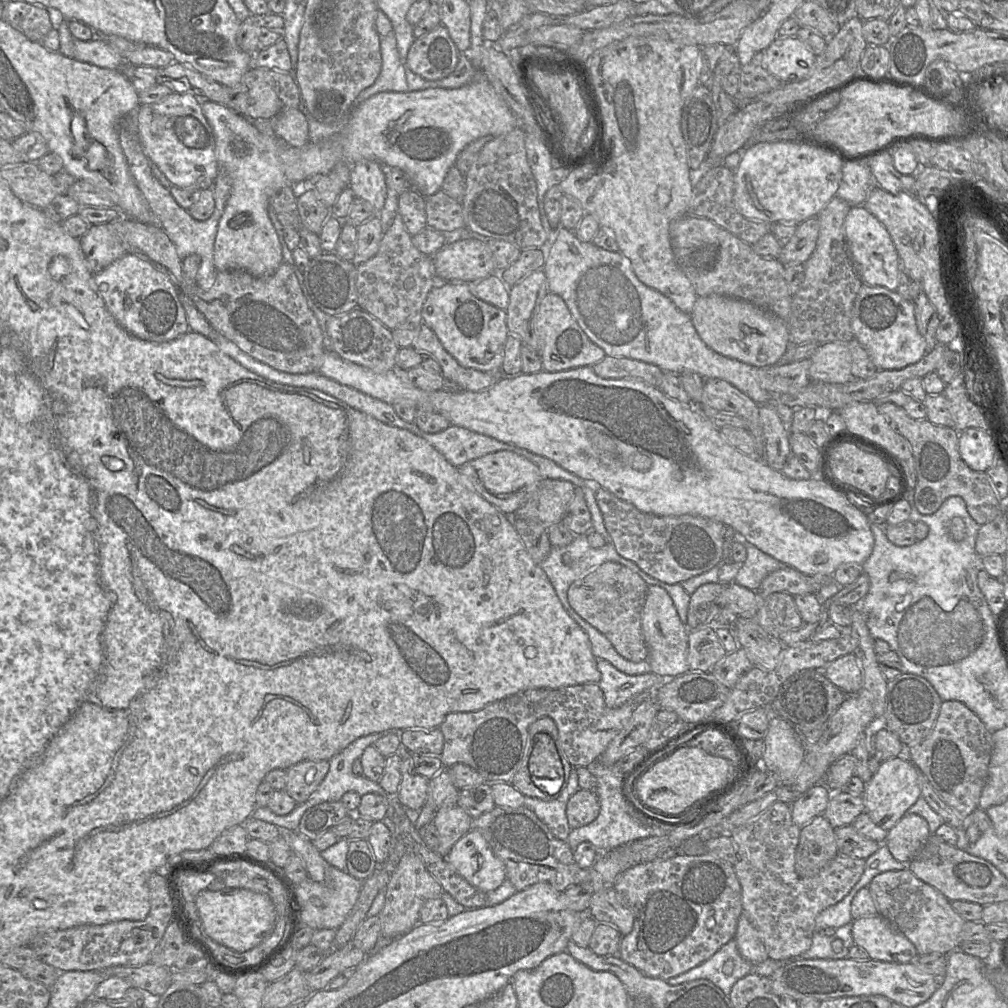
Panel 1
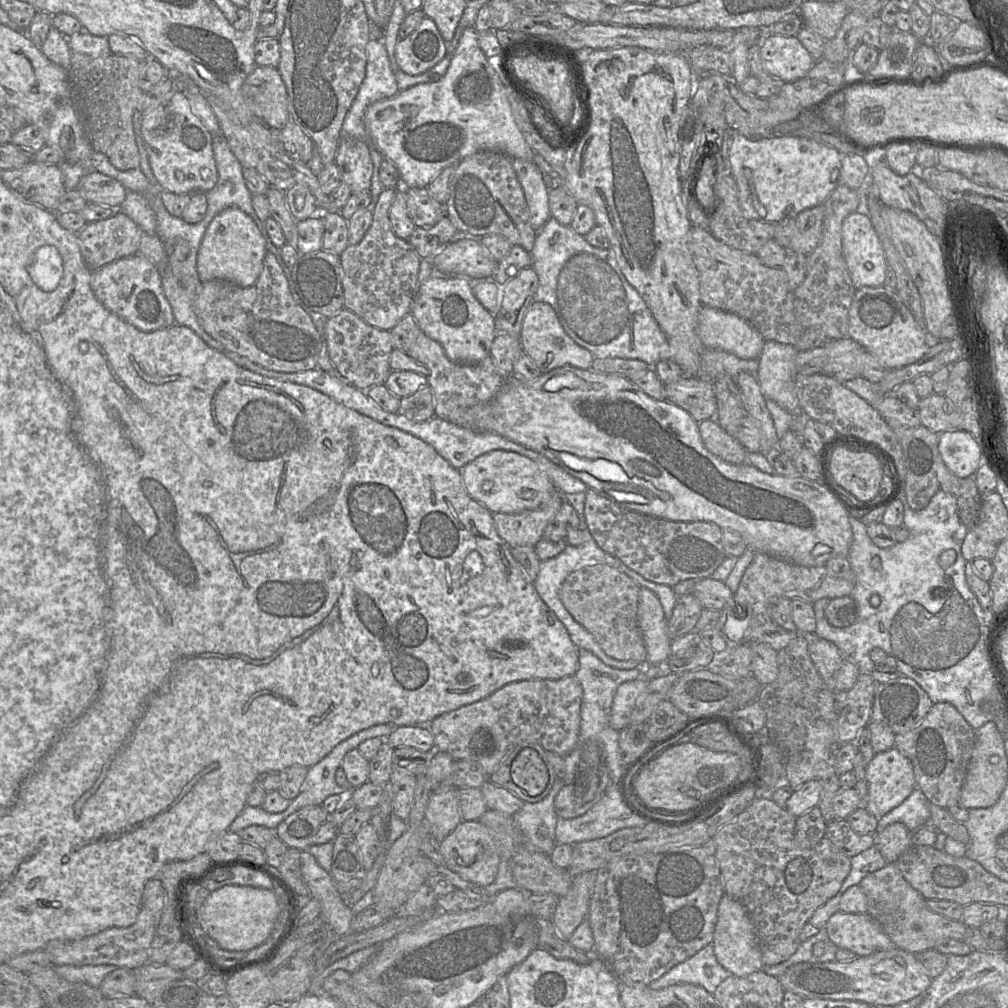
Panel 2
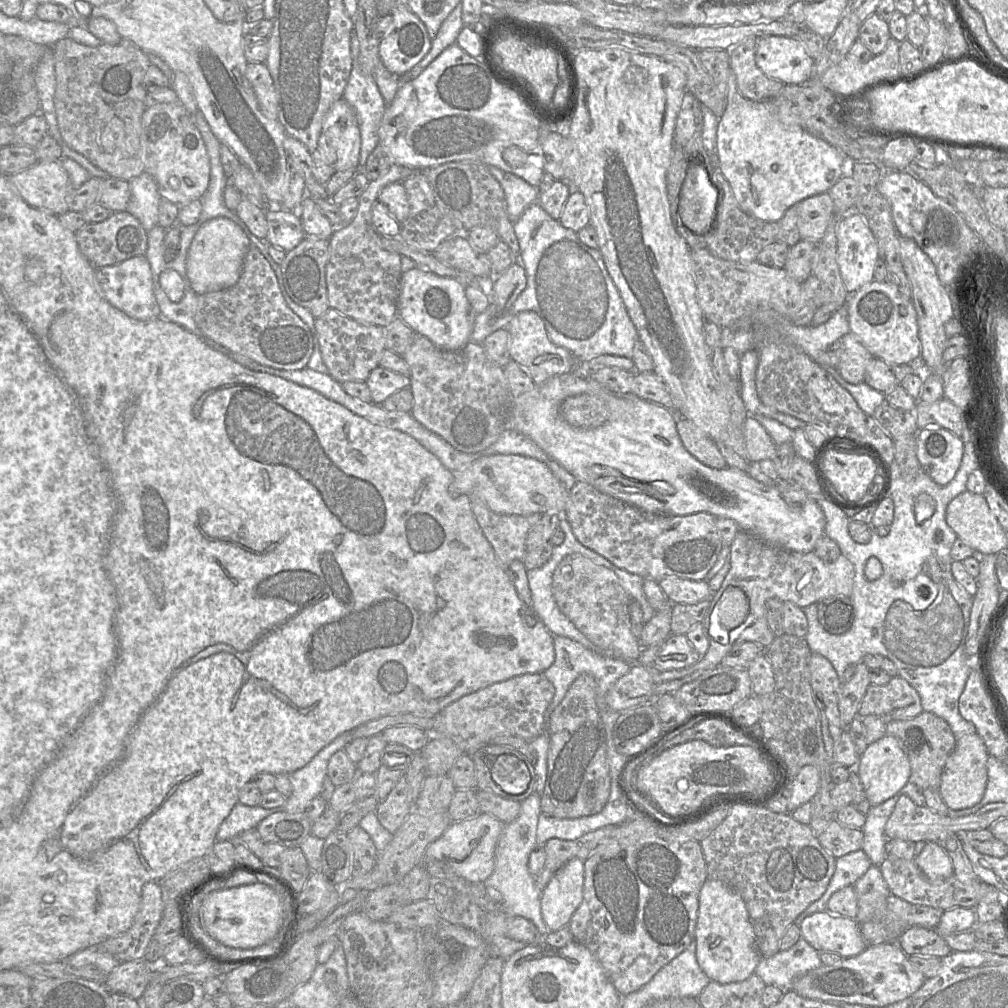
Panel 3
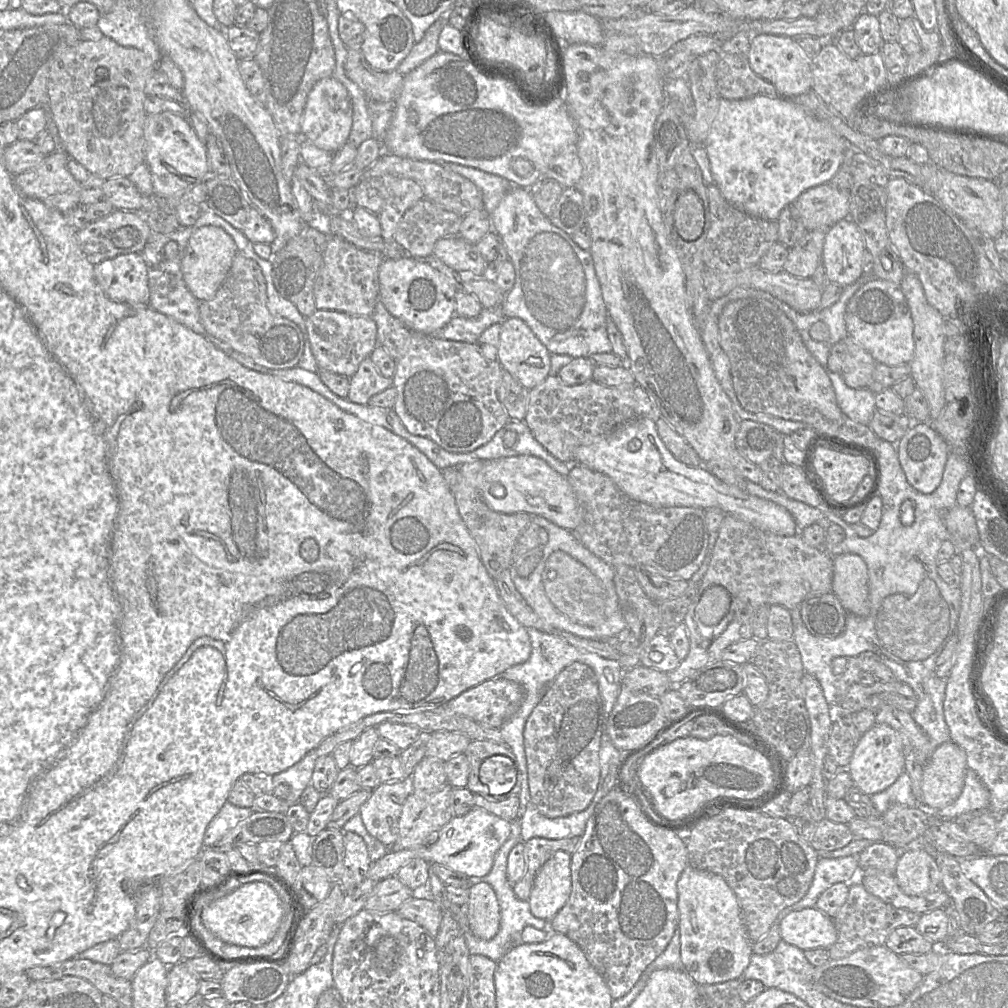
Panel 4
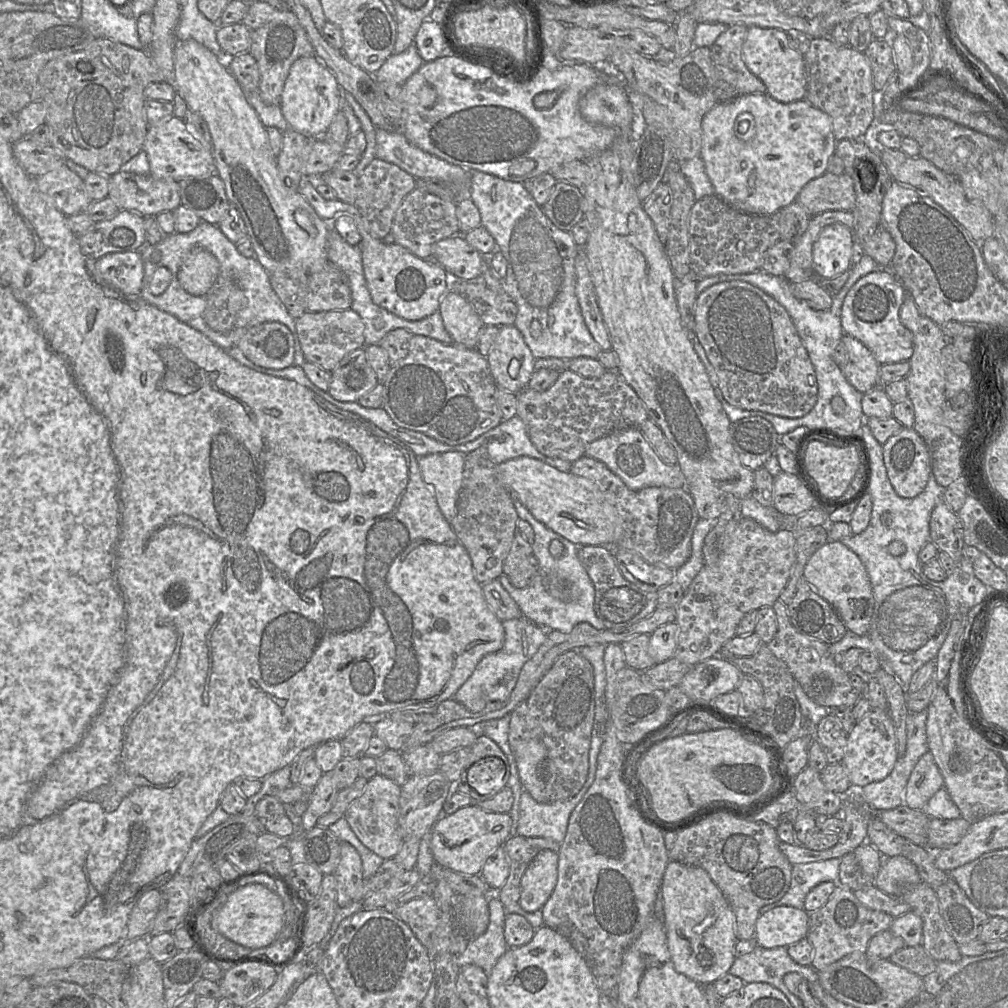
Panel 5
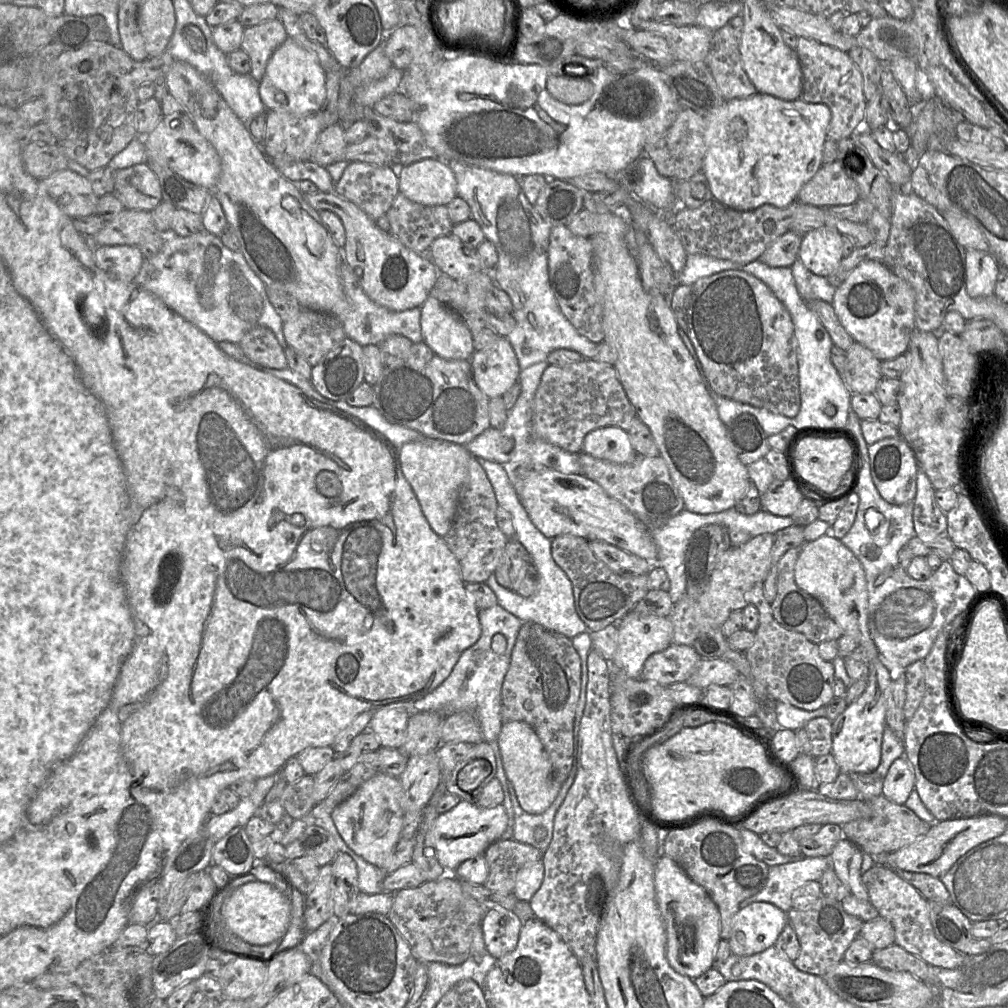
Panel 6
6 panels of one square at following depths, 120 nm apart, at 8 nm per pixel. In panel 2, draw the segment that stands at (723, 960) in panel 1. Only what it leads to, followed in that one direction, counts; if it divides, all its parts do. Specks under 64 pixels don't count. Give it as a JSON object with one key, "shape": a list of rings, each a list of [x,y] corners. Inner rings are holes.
{"shape":[[[709,944],[651,982],[649,987],[659,990],[672,985],[689,983],[701,986],[709,993],[713,993],[729,976],[731,974],[719,964],[713,946]]]}

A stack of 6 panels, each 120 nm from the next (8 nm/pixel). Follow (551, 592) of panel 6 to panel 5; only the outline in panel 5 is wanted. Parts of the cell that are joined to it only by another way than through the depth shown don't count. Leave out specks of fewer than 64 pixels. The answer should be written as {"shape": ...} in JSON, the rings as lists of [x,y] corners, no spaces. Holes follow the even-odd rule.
{"shape":[[[515,500],[514,507],[518,517],[529,523],[533,529],[534,540],[532,542],[532,549],[533,555],[538,561],[539,573],[537,573],[527,587],[521,589],[512,586],[510,580],[505,575],[500,576],[498,580],[518,605],[523,618],[545,630],[559,631],[565,634],[571,632],[580,623],[588,623],[593,628],[603,629],[603,623],[596,616],[594,609],[595,590],[593,584],[577,555],[579,546],[537,521],[525,506]],[[552,541],[559,541],[562,544],[563,552],[561,555],[551,555],[549,546]],[[547,578],[560,579],[567,584],[570,589],[570,599],[561,600],[552,596],[546,589]]]}

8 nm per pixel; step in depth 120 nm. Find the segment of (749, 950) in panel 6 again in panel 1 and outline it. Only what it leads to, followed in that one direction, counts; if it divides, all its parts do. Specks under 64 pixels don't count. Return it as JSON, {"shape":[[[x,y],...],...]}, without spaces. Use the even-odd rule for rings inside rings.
{"shape":[[[881,915],[853,920],[854,944],[866,950],[872,960],[907,964],[919,956],[915,946]]]}

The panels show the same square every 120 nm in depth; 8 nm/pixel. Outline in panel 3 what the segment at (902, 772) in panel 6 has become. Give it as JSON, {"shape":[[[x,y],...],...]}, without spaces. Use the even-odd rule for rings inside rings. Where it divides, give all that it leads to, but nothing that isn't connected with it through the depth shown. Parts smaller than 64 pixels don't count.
{"shape":[[[977,732],[957,737],[955,749],[946,761],[938,788],[949,809],[970,808],[981,801],[987,786],[987,762],[989,757],[985,743]]]}

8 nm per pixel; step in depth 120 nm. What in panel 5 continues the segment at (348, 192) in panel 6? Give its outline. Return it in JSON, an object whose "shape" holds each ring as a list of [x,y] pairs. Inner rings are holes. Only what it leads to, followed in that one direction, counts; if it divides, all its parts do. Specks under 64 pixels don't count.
{"shape":[[[374,158],[358,177],[357,196],[354,205],[367,222],[370,234],[384,240],[391,233],[395,213],[403,199],[418,187],[419,180],[394,164]]]}

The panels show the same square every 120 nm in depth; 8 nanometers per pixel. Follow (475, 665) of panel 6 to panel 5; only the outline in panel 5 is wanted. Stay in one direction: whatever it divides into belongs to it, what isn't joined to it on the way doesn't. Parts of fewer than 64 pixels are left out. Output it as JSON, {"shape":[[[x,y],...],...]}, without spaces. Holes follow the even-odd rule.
{"shape":[[[523,617],[502,621],[502,625],[505,632],[502,648],[483,657],[471,676],[452,698],[472,713],[493,711],[503,707],[515,688],[513,685],[516,685],[523,665],[538,651],[546,640],[547,630]]]}

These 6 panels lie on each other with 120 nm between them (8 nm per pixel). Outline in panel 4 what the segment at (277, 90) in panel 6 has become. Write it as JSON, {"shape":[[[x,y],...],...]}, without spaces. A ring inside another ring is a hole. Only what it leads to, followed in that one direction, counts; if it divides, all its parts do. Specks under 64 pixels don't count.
{"shape":[[[333,76],[319,80],[308,94],[301,117],[301,134],[320,149],[334,153],[349,139],[352,104],[346,88]]]}

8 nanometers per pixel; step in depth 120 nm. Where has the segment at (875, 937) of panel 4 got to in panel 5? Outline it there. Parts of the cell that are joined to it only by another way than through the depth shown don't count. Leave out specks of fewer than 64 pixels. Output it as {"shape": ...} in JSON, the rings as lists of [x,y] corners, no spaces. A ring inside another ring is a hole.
{"shape":[[[842,885],[835,888],[821,908],[808,913],[806,938],[813,947],[810,966],[816,971],[853,953],[865,953],[871,939],[880,932],[890,930],[894,921],[892,916],[863,905],[852,890]]]}

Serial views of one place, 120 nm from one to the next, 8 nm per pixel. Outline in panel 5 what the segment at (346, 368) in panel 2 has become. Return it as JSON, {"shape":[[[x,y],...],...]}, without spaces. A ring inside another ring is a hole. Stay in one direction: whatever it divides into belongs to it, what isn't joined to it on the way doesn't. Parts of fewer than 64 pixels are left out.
{"shape":[[[353,310],[306,311],[295,319],[296,335],[307,362],[331,372],[349,353],[364,348],[364,324]]]}

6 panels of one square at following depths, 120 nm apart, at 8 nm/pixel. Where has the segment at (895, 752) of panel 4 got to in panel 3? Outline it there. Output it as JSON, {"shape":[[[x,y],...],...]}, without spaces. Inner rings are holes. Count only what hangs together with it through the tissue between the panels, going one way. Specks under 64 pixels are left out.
{"shape":[[[888,734],[867,746],[860,755],[855,770],[861,778],[867,799],[872,806],[879,805],[895,796],[910,781],[911,776],[908,757],[899,742]]]}

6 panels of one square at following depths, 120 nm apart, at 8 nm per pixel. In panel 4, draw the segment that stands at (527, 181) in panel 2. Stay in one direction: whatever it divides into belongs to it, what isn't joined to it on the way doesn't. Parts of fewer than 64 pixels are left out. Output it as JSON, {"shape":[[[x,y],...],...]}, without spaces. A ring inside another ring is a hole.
{"shape":[[[456,163],[444,164],[451,171],[473,182],[481,191],[484,210],[490,214],[496,209],[503,197],[513,188],[506,179],[479,169]]]}

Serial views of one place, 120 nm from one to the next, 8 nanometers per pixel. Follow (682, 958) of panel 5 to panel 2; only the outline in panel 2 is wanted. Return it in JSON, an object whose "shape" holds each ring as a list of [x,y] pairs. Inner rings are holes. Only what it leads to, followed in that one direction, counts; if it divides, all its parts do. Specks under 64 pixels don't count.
{"shape":[[[728,894],[719,902],[711,945],[719,964],[733,976],[747,976],[764,966],[754,923],[745,907]]]}

